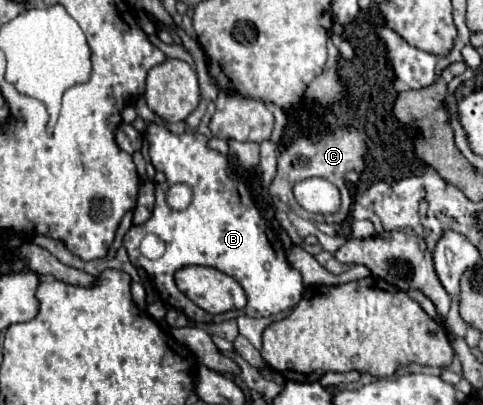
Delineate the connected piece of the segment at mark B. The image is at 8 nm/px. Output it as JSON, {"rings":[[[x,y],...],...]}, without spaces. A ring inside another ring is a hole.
{"rings":[[[150,124],[148,130],[146,130],[146,138],[148,138],[148,144],[150,144],[150,158],[152,158],[152,164],[156,170],[160,170],[166,174],[166,184],[158,186],[158,192],[156,192],[156,208],[150,216],[148,222],[144,224],[138,224],[138,226],[132,226],[124,238],[124,246],[128,250],[128,256],[130,256],[130,262],[134,266],[140,266],[144,268],[152,278],[154,278],[154,284],[162,296],[162,300],[166,304],[170,304],[172,308],[178,308],[182,310],[190,320],[194,322],[222,322],[222,320],[230,320],[230,318],[236,318],[236,316],[272,316],[272,314],[278,314],[278,312],[284,312],[284,310],[290,310],[294,308],[300,300],[302,300],[302,292],[304,292],[304,284],[302,284],[302,276],[298,270],[294,270],[288,260],[286,260],[286,252],[284,252],[284,246],[282,246],[282,240],[278,238],[278,234],[272,230],[272,226],[264,220],[246,180],[238,174],[234,174],[234,168],[236,168],[236,158],[232,156],[226,156],[226,154],[220,154],[212,148],[208,148],[208,138],[204,134],[198,134],[198,132],[184,132],[184,134],[172,134],[168,132],[164,126],[158,126],[158,124]],[[172,184],[188,184],[192,188],[192,204],[186,208],[186,210],[170,210],[170,206],[166,204],[164,200],[164,194],[166,190],[172,186]],[[148,232],[154,232],[158,238],[162,238],[166,242],[166,252],[162,258],[158,260],[148,260],[144,258],[140,252],[138,252],[138,244],[140,240],[148,234]],[[186,264],[202,264],[202,266],[214,266],[218,270],[222,270],[224,274],[230,274],[238,284],[242,284],[244,292],[246,292],[246,298],[248,298],[248,304],[242,308],[242,310],[234,310],[234,312],[226,312],[226,314],[218,314],[218,316],[212,316],[208,314],[206,310],[198,308],[194,302],[186,300],[184,294],[180,294],[180,290],[176,288],[174,284],[174,274],[176,270],[184,268]]]}

